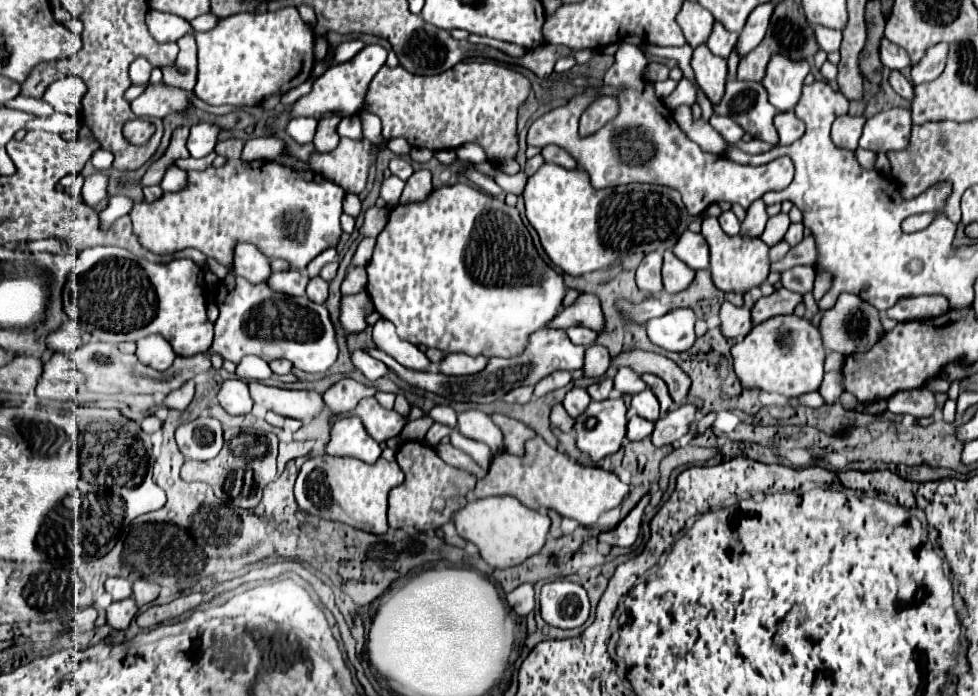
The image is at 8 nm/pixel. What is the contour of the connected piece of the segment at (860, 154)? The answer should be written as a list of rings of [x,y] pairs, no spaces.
[[[856,148],[856,160],[864,166],[864,168],[874,168],[874,160],[876,160],[876,154],[870,152],[870,150],[862,150],[862,148]]]

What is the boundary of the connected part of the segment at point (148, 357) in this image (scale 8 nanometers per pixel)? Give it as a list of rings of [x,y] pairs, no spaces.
[[[156,334],[138,340],[136,356],[140,358],[142,364],[162,370],[162,372],[166,368],[170,368],[170,364],[174,364],[174,360],[176,360],[176,354],[170,348],[170,344],[162,336],[156,336]]]

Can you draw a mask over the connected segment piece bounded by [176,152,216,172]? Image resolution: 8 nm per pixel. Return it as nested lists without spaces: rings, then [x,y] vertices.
[[[210,152],[204,158],[186,158],[186,160],[178,160],[176,164],[178,164],[178,168],[188,172],[188,170],[206,170],[212,166],[214,160],[216,160],[216,152]]]

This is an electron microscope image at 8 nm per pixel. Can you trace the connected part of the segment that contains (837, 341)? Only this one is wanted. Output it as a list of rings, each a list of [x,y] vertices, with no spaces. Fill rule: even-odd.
[[[840,294],[836,306],[830,310],[824,310],[820,314],[818,328],[822,332],[826,350],[840,352],[844,356],[852,356],[856,352],[870,350],[884,336],[880,312],[874,306],[870,306],[868,302],[864,302],[860,296],[854,296],[854,294]]]

